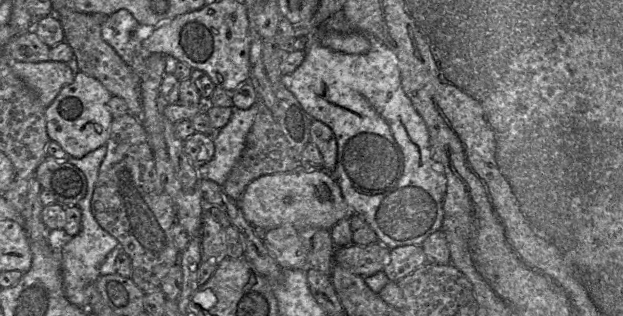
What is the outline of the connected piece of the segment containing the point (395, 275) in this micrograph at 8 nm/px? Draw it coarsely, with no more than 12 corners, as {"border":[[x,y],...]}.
{"border":[[421,246],[390,250],[383,272],[398,282],[428,262]]}

